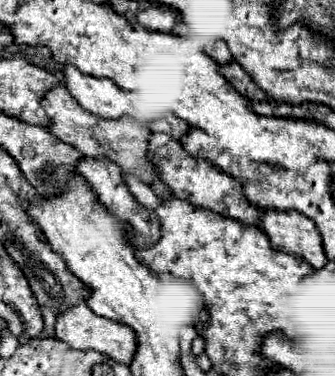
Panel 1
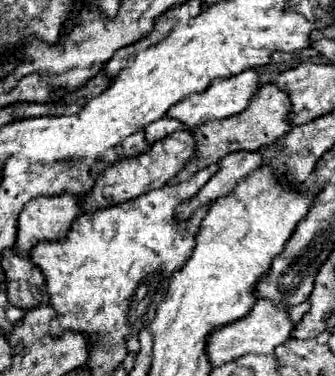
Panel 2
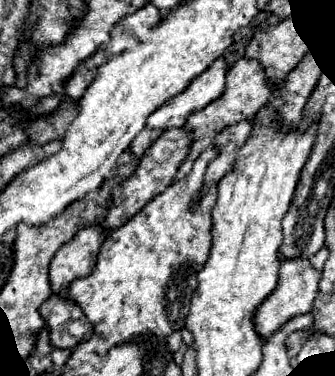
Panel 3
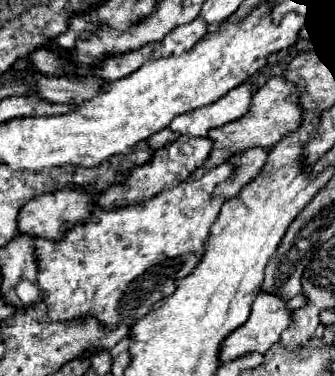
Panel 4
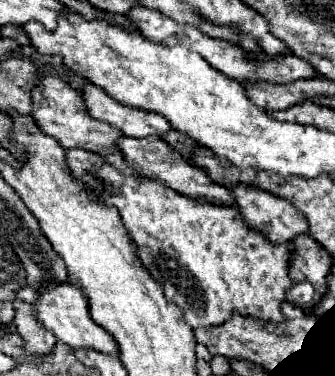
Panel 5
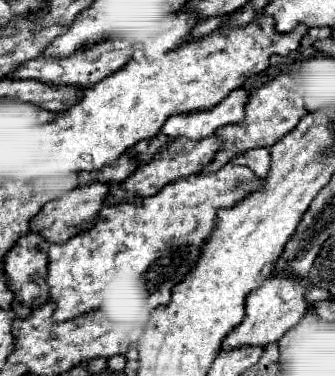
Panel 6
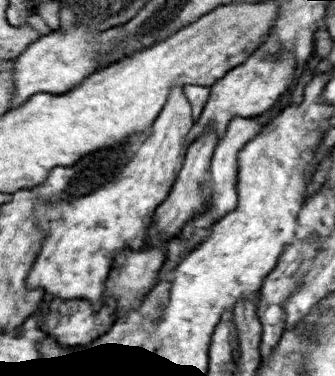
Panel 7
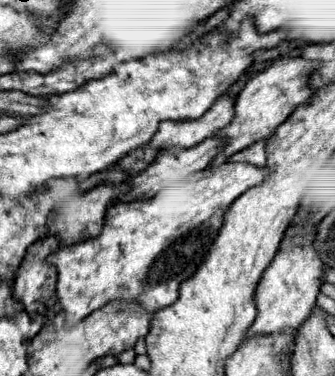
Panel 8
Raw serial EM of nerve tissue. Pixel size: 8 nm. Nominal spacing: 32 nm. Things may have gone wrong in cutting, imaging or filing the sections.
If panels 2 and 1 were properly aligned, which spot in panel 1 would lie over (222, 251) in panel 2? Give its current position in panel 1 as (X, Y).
(107, 259)

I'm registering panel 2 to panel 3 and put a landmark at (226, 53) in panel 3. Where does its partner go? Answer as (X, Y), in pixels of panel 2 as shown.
(256, 69)

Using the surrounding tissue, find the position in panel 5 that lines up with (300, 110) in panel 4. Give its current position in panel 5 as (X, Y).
(35, 116)

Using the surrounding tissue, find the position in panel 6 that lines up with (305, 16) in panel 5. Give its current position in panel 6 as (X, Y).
(29, 16)

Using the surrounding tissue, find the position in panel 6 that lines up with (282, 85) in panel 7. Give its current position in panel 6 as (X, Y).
(283, 77)

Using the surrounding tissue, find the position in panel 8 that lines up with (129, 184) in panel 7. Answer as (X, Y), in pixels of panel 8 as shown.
(170, 225)

